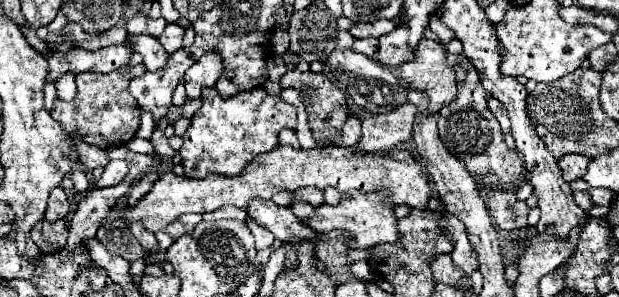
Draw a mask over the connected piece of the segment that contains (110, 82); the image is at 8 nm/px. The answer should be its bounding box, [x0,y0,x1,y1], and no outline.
[52,67,144,149]

